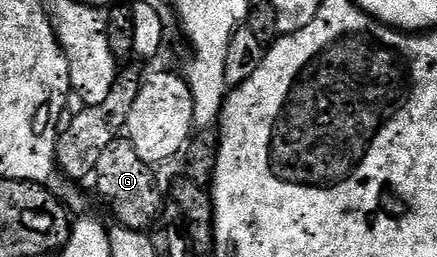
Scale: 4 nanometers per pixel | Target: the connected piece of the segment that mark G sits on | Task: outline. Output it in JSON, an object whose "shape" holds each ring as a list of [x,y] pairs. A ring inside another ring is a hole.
{"shape":[[[117,138],[110,142],[98,157],[94,181],[96,180],[97,186],[100,187],[105,202],[112,207],[112,212],[116,215],[115,223],[119,227],[143,232],[157,223],[161,215],[160,188],[156,185],[156,176],[152,172],[155,172],[153,165],[138,158],[138,150],[134,150],[132,141],[127,138]]]}

